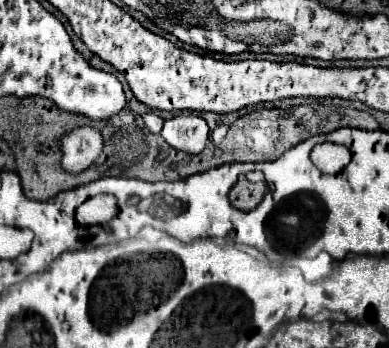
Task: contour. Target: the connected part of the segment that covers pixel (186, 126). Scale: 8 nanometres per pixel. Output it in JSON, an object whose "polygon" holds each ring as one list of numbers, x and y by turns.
{"polygon":[[176,116,164,122,160,134,174,150,200,154,210,140,208,132,208,124,200,116]]}

